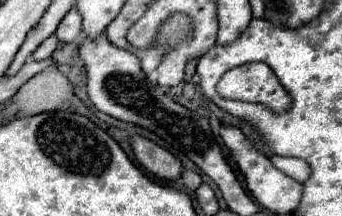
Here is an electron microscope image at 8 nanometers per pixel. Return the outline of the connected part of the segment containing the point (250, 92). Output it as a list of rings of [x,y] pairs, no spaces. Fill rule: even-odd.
[[[249,63],[227,71],[219,80],[217,91],[225,99],[261,103],[275,113],[289,111],[291,107],[289,93],[265,63]]]

